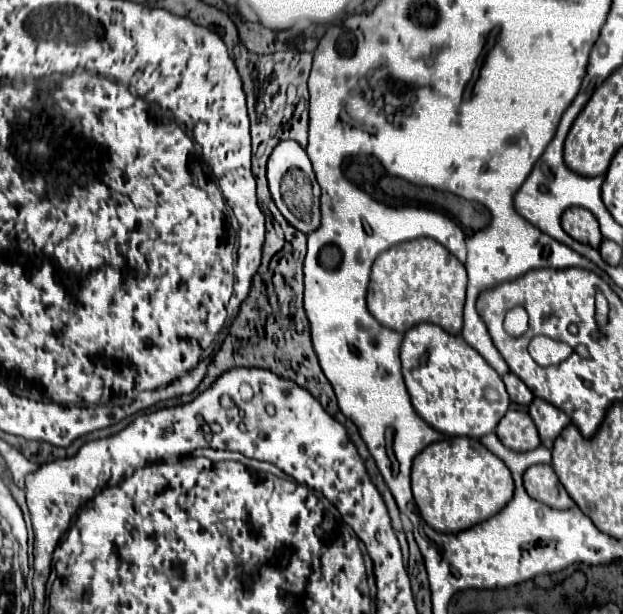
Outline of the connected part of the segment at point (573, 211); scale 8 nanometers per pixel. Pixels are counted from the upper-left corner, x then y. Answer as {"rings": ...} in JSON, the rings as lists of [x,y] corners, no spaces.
{"rings":[[[571,207],[563,213],[561,217],[561,227],[567,235],[571,235],[575,241],[591,245],[591,247],[599,247],[603,241],[603,235],[599,231],[599,223],[593,217],[591,211],[581,209],[581,207]]]}

